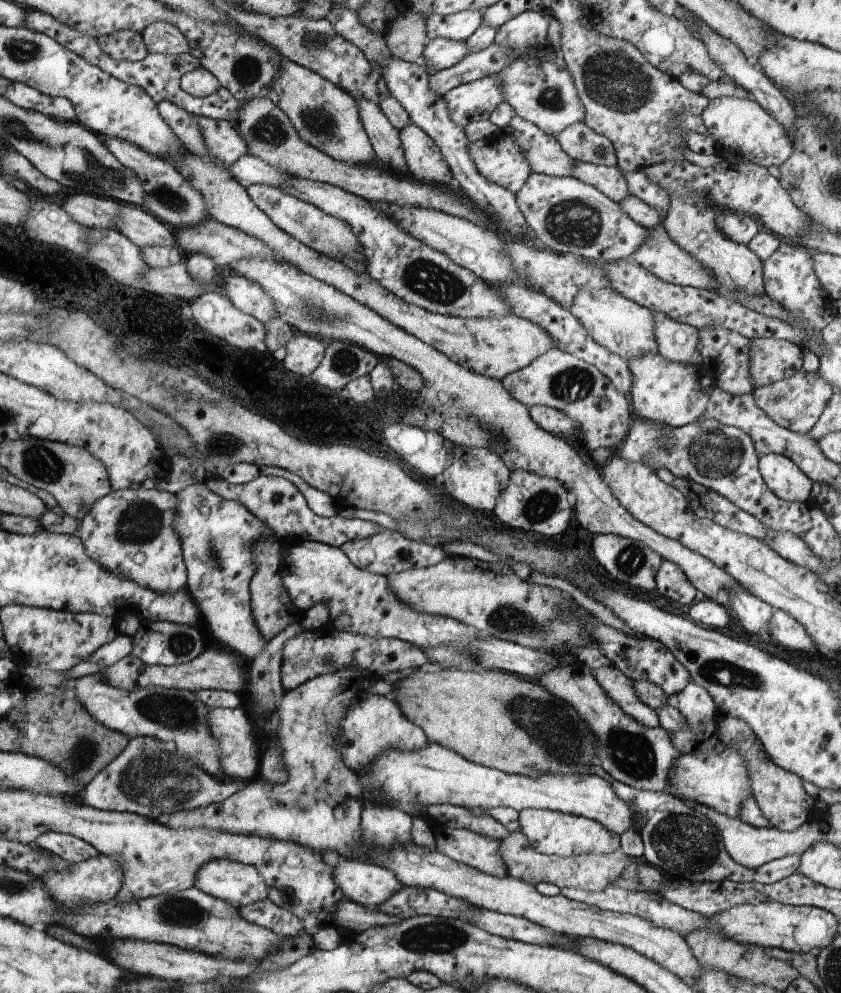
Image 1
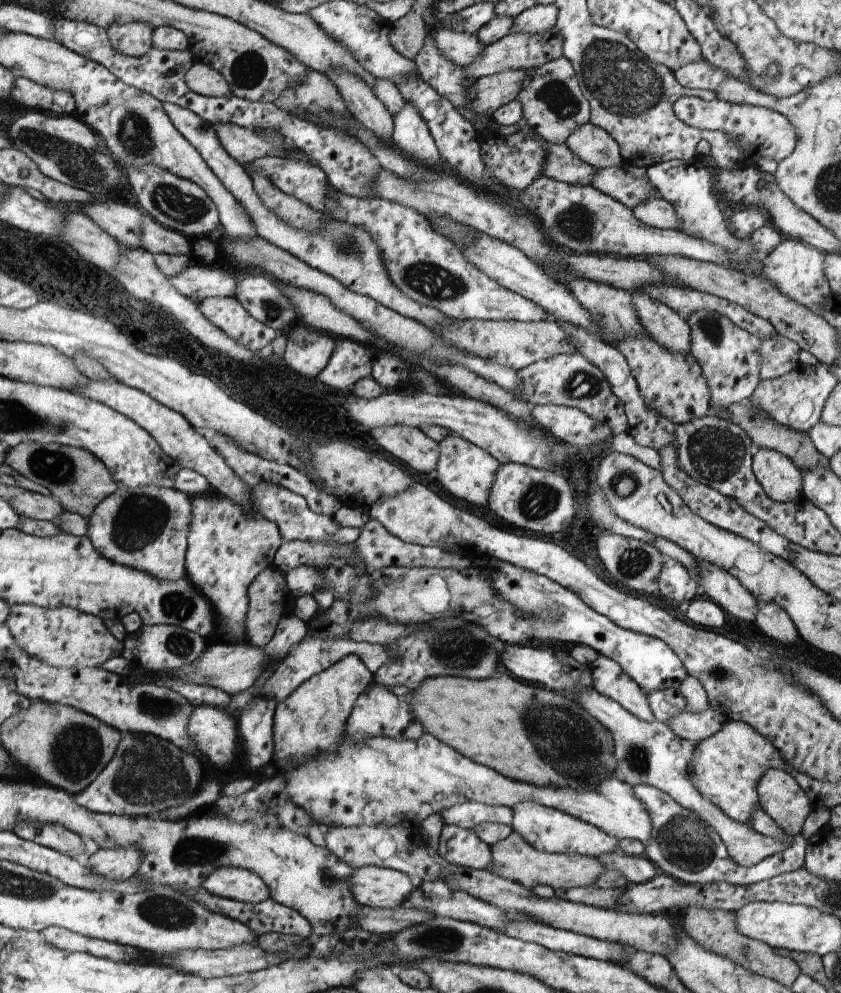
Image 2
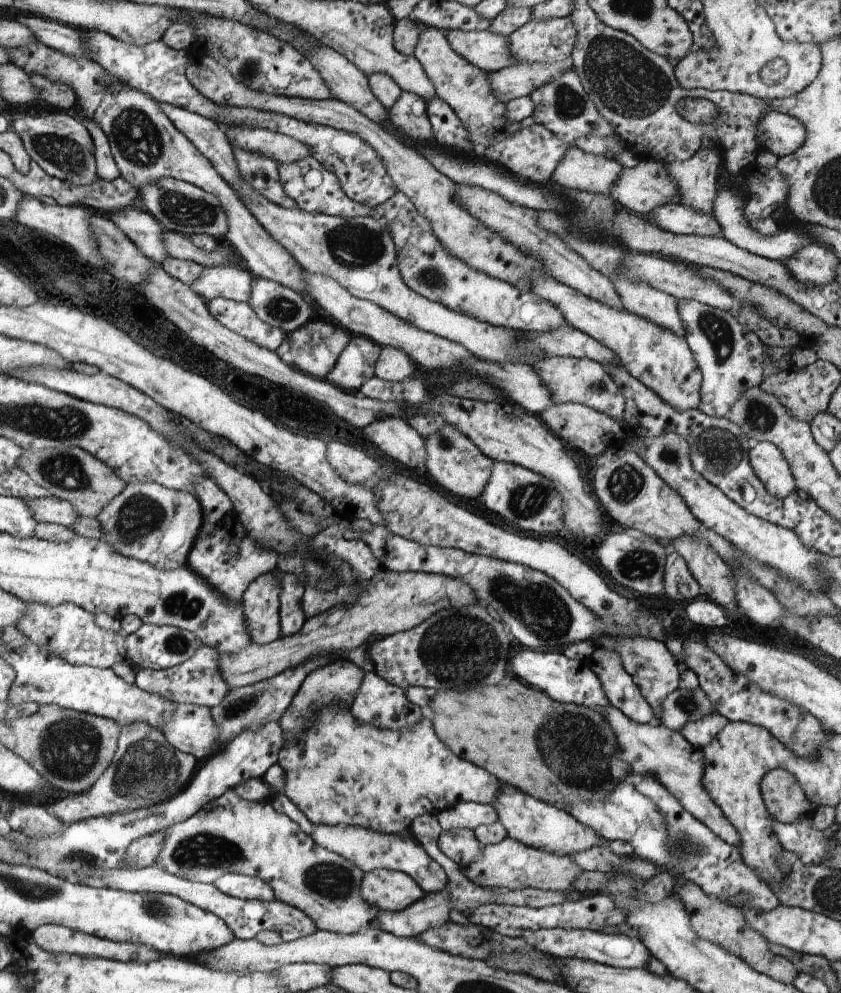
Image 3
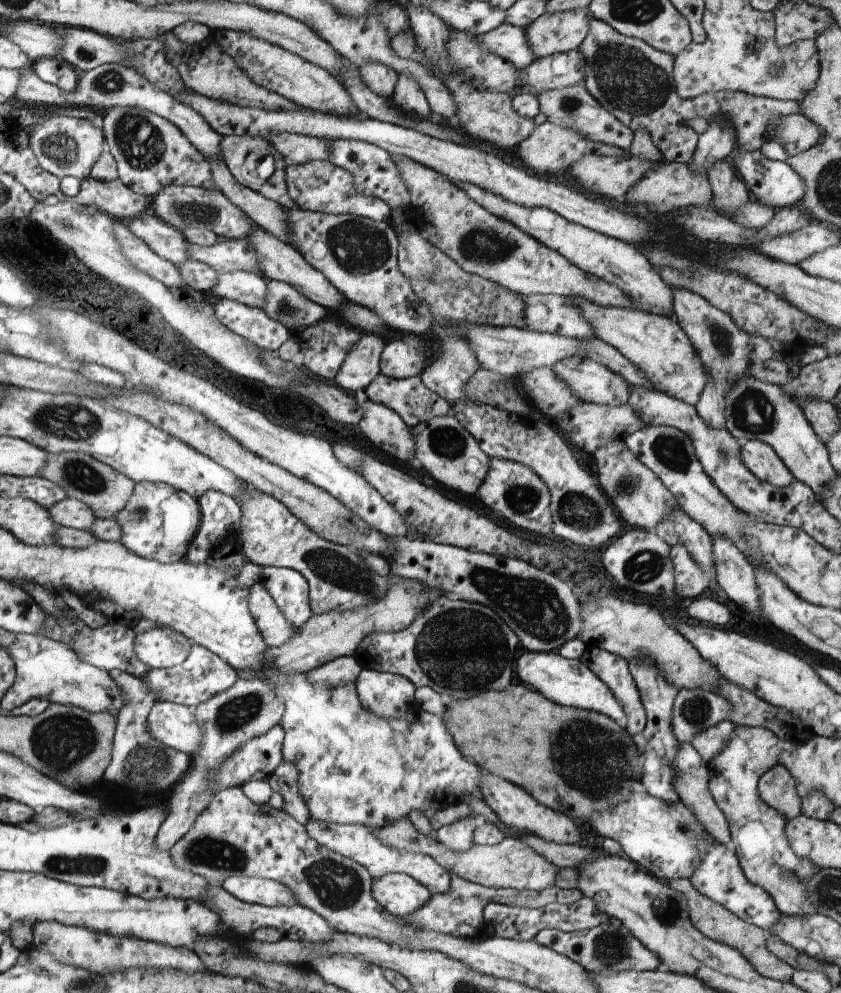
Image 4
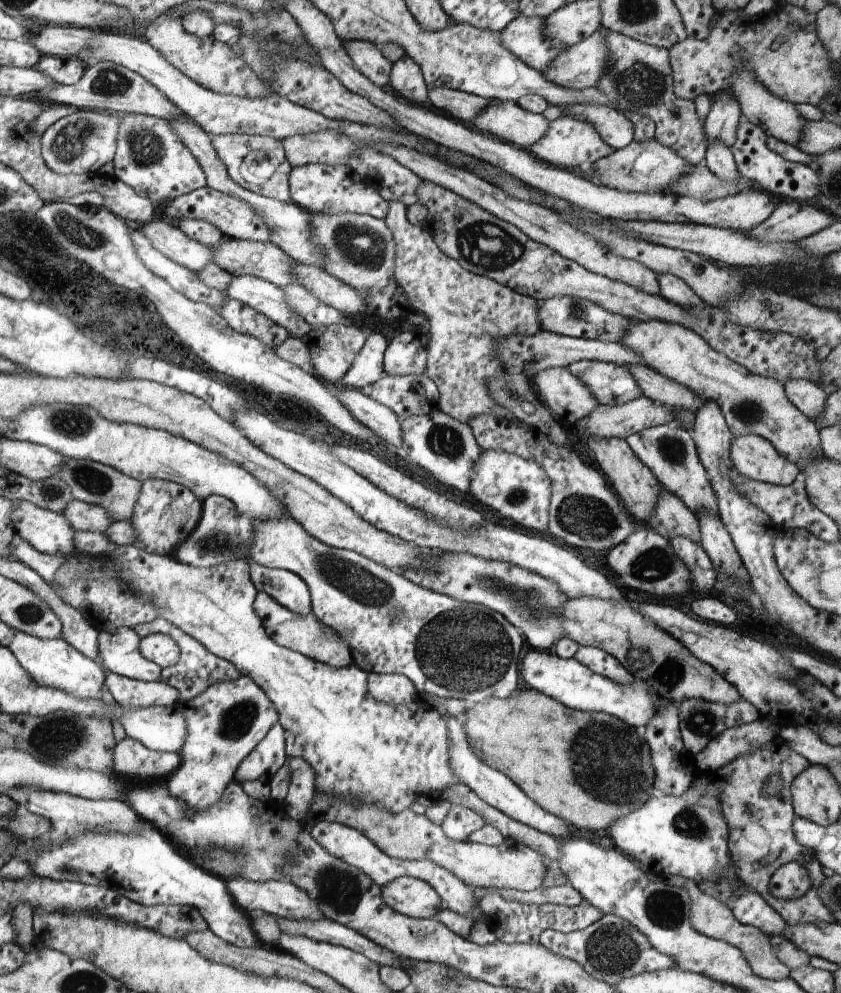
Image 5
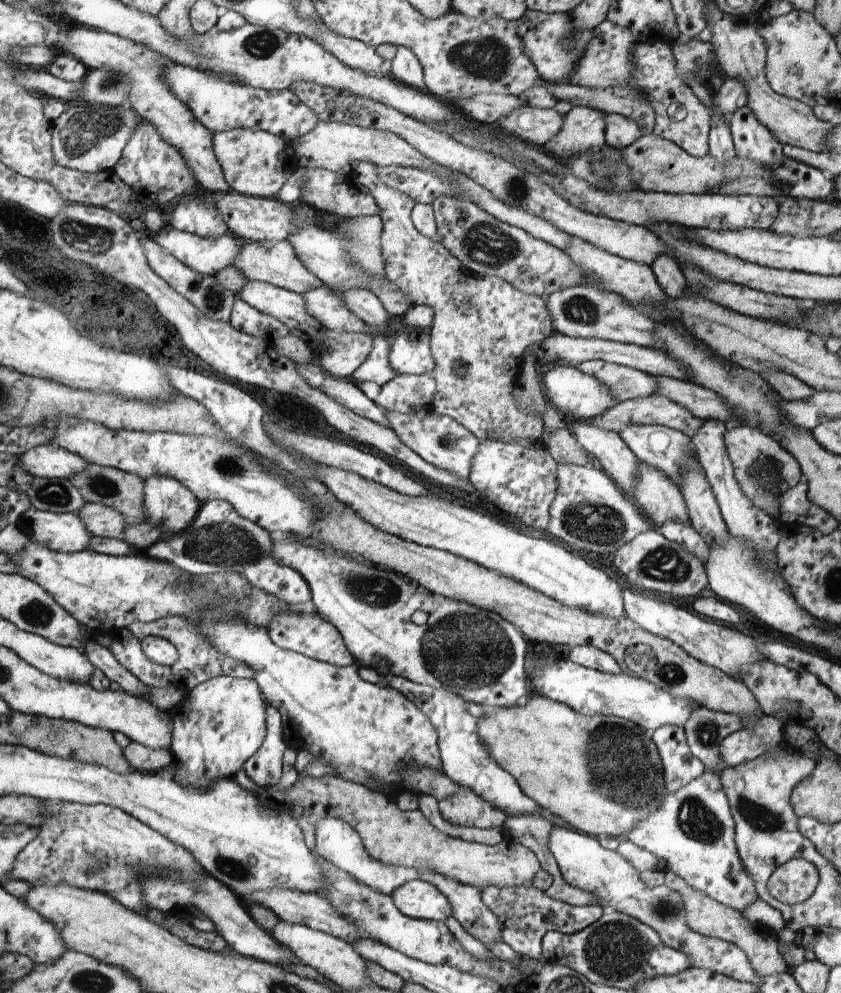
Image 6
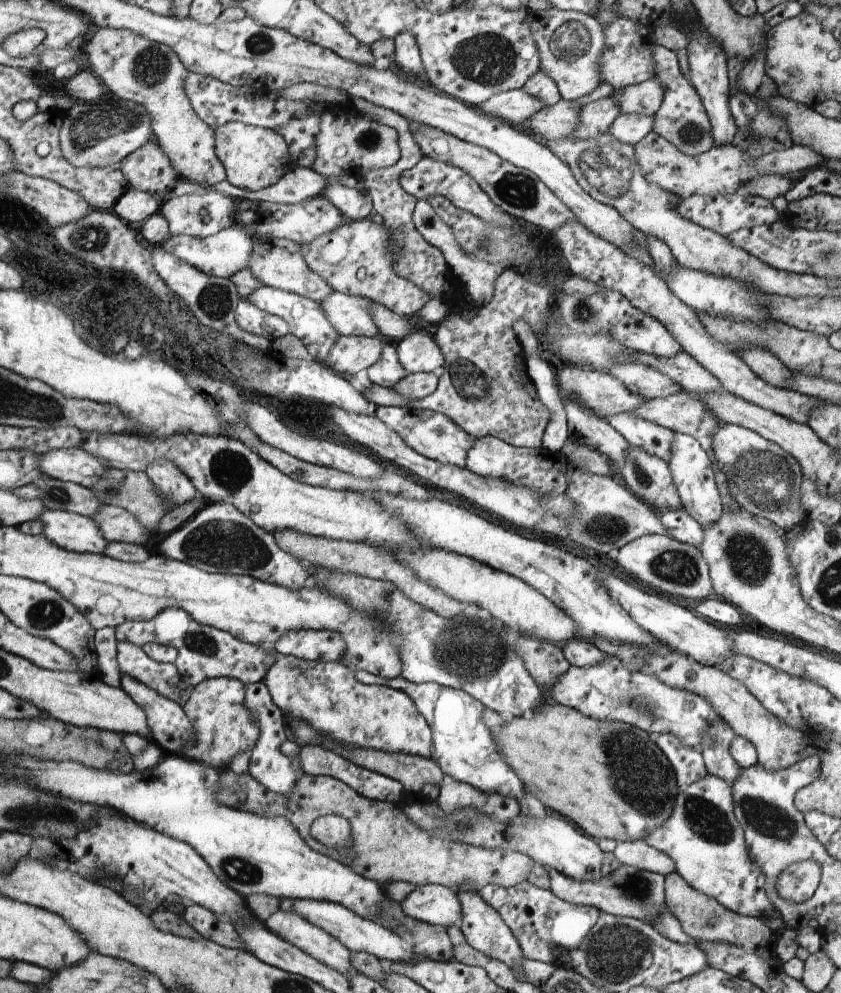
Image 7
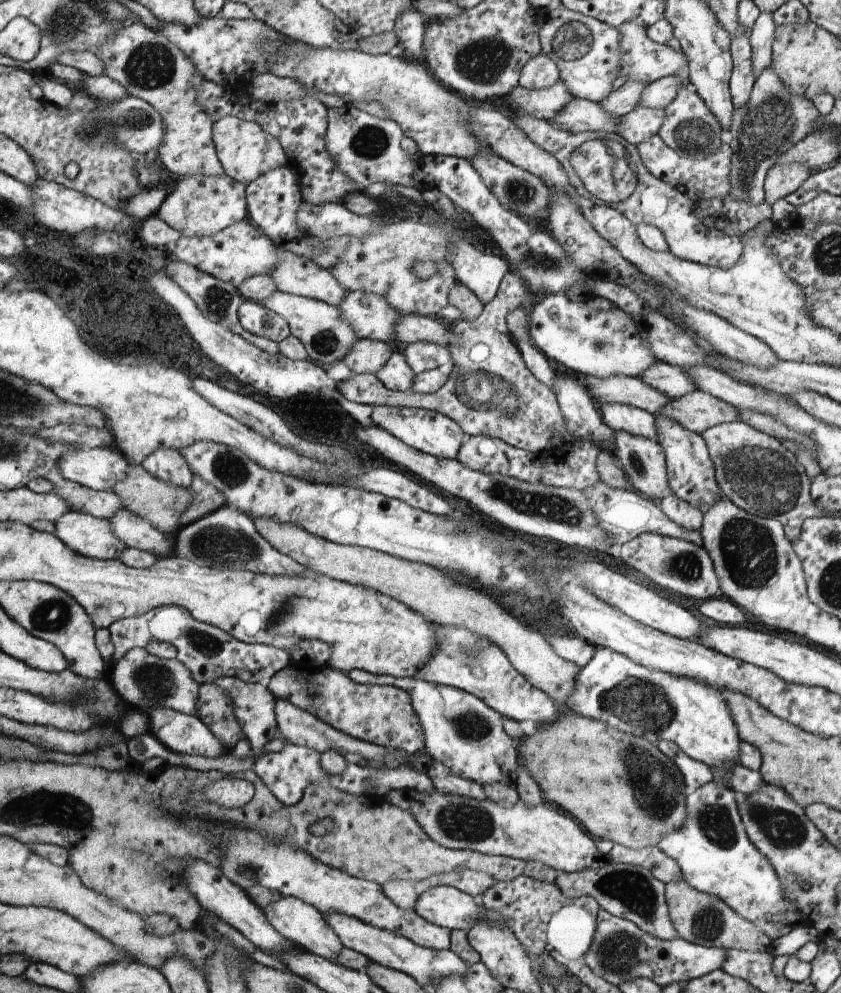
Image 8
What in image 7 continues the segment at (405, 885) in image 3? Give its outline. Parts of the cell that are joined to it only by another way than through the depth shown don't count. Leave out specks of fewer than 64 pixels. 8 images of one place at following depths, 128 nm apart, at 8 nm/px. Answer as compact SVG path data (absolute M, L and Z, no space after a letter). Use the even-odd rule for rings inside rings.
M434 883L417 885L400 904L405 916L443 928L459 924L462 906L455 888Z

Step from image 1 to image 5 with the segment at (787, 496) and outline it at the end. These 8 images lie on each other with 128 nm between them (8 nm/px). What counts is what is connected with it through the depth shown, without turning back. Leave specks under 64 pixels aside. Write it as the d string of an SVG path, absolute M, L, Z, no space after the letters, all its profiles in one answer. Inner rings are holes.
M753 434L737 436L731 442L730 458L736 474L749 481L791 485L801 471L766 439Z

